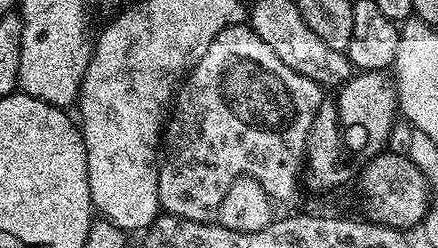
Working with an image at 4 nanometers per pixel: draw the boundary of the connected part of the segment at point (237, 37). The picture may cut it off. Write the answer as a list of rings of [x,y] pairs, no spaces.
[[[251,25],[228,26],[222,32],[218,32],[218,36],[214,36],[210,48],[206,48],[202,60],[198,60],[198,64],[194,64],[194,68],[188,71],[182,88],[177,89],[174,105],[164,127],[162,157],[159,159],[160,175],[158,176],[158,200],[161,211],[195,222],[215,223],[219,219],[222,200],[226,200],[226,192],[230,192],[230,186],[234,184],[234,180],[242,177],[258,180],[258,184],[262,184],[262,188],[268,193],[268,197],[272,199],[273,203],[280,204],[280,202],[290,201],[300,186],[300,178],[302,182],[302,171],[305,169],[308,153],[308,134],[312,131],[316,113],[324,103],[325,97],[325,91],[317,82],[286,68],[286,64],[282,64],[282,60],[278,60],[274,48],[270,48],[270,44],[266,44],[266,40],[262,40],[262,36],[255,34]]]

